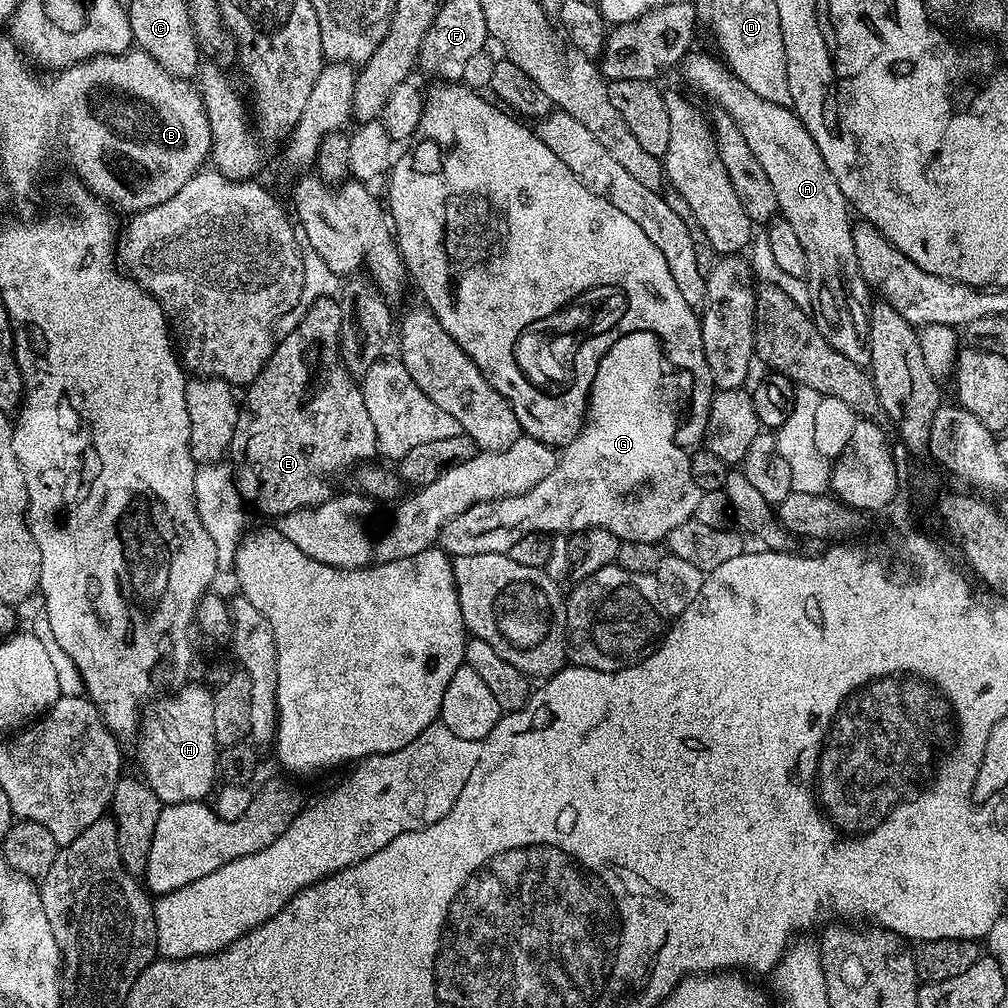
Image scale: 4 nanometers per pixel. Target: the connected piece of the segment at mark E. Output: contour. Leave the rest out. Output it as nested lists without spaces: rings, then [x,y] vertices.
[[[323,299],[315,301],[310,306],[308,313],[297,328],[291,330],[282,336],[279,343],[275,345],[273,354],[265,364],[264,369],[259,372],[252,381],[247,385],[246,392],[248,397],[243,397],[242,407],[240,408],[240,417],[236,420],[236,429],[232,435],[232,446],[230,449],[230,464],[234,469],[237,490],[244,502],[253,504],[258,511],[264,516],[273,516],[279,518],[290,514],[294,510],[302,510],[303,508],[316,508],[322,502],[326,502],[334,494],[331,480],[335,476],[340,476],[343,472],[351,470],[355,464],[357,466],[363,465],[365,462],[371,461],[377,455],[378,449],[376,447],[376,435],[374,434],[374,422],[370,422],[370,413],[366,410],[366,402],[364,401],[361,389],[356,388],[353,377],[350,375],[347,368],[344,367],[340,358],[340,327],[342,326],[342,314],[340,313],[340,305],[335,299]]]

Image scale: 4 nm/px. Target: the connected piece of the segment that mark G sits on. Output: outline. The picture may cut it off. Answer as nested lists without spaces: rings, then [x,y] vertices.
[[[604,368],[604,372],[600,372],[599,380],[596,381],[596,404],[600,404],[600,408],[596,408],[596,416],[592,416],[592,424],[587,424],[588,430],[584,432],[581,439],[576,439],[577,444],[573,444],[571,451],[562,452],[556,461],[555,470],[546,478],[542,478],[542,482],[538,482],[538,486],[530,486],[530,490],[526,490],[524,494],[498,498],[490,502],[478,502],[474,506],[470,506],[470,510],[458,514],[458,518],[450,518],[450,522],[446,522],[440,535],[439,547],[452,558],[466,554],[507,553],[510,546],[514,546],[514,542],[518,542],[518,538],[526,538],[526,534],[534,534],[535,532],[541,534],[583,534],[590,528],[610,530],[622,542],[629,540],[630,542],[650,542],[659,545],[675,527],[693,519],[700,501],[701,491],[694,482],[694,474],[690,474],[692,457],[678,443],[677,424],[674,416],[668,416],[668,408],[664,408],[664,404],[660,404],[660,416],[656,416],[656,420],[652,420],[652,416],[608,416],[608,412],[604,412],[604,404],[608,404],[608,408],[616,408],[616,388],[620,388],[620,392],[624,392],[624,380],[620,380],[620,376],[616,376],[616,384],[612,384],[612,376],[608,376],[608,368]]]

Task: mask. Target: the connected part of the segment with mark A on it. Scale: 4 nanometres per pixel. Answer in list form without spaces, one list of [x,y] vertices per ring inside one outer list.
[[[689,51],[682,61],[684,76],[710,99],[717,100],[715,103],[734,118],[738,130],[742,130],[742,138],[746,138],[746,146],[750,146],[750,154],[754,154],[762,170],[766,170],[779,215],[794,226],[794,234],[798,234],[798,242],[802,242],[808,267],[806,283],[812,299],[810,315],[822,338],[826,338],[838,354],[846,354],[850,362],[871,365],[869,313],[866,311],[870,289],[858,270],[858,254],[854,254],[853,221],[848,220],[850,205],[842,190],[838,190],[838,182],[834,182],[826,158],[822,158],[814,138],[810,138],[810,130],[806,130],[791,108],[766,102],[766,98],[754,94],[746,82],[738,79],[723,59],[715,60],[708,52],[696,51]]]

